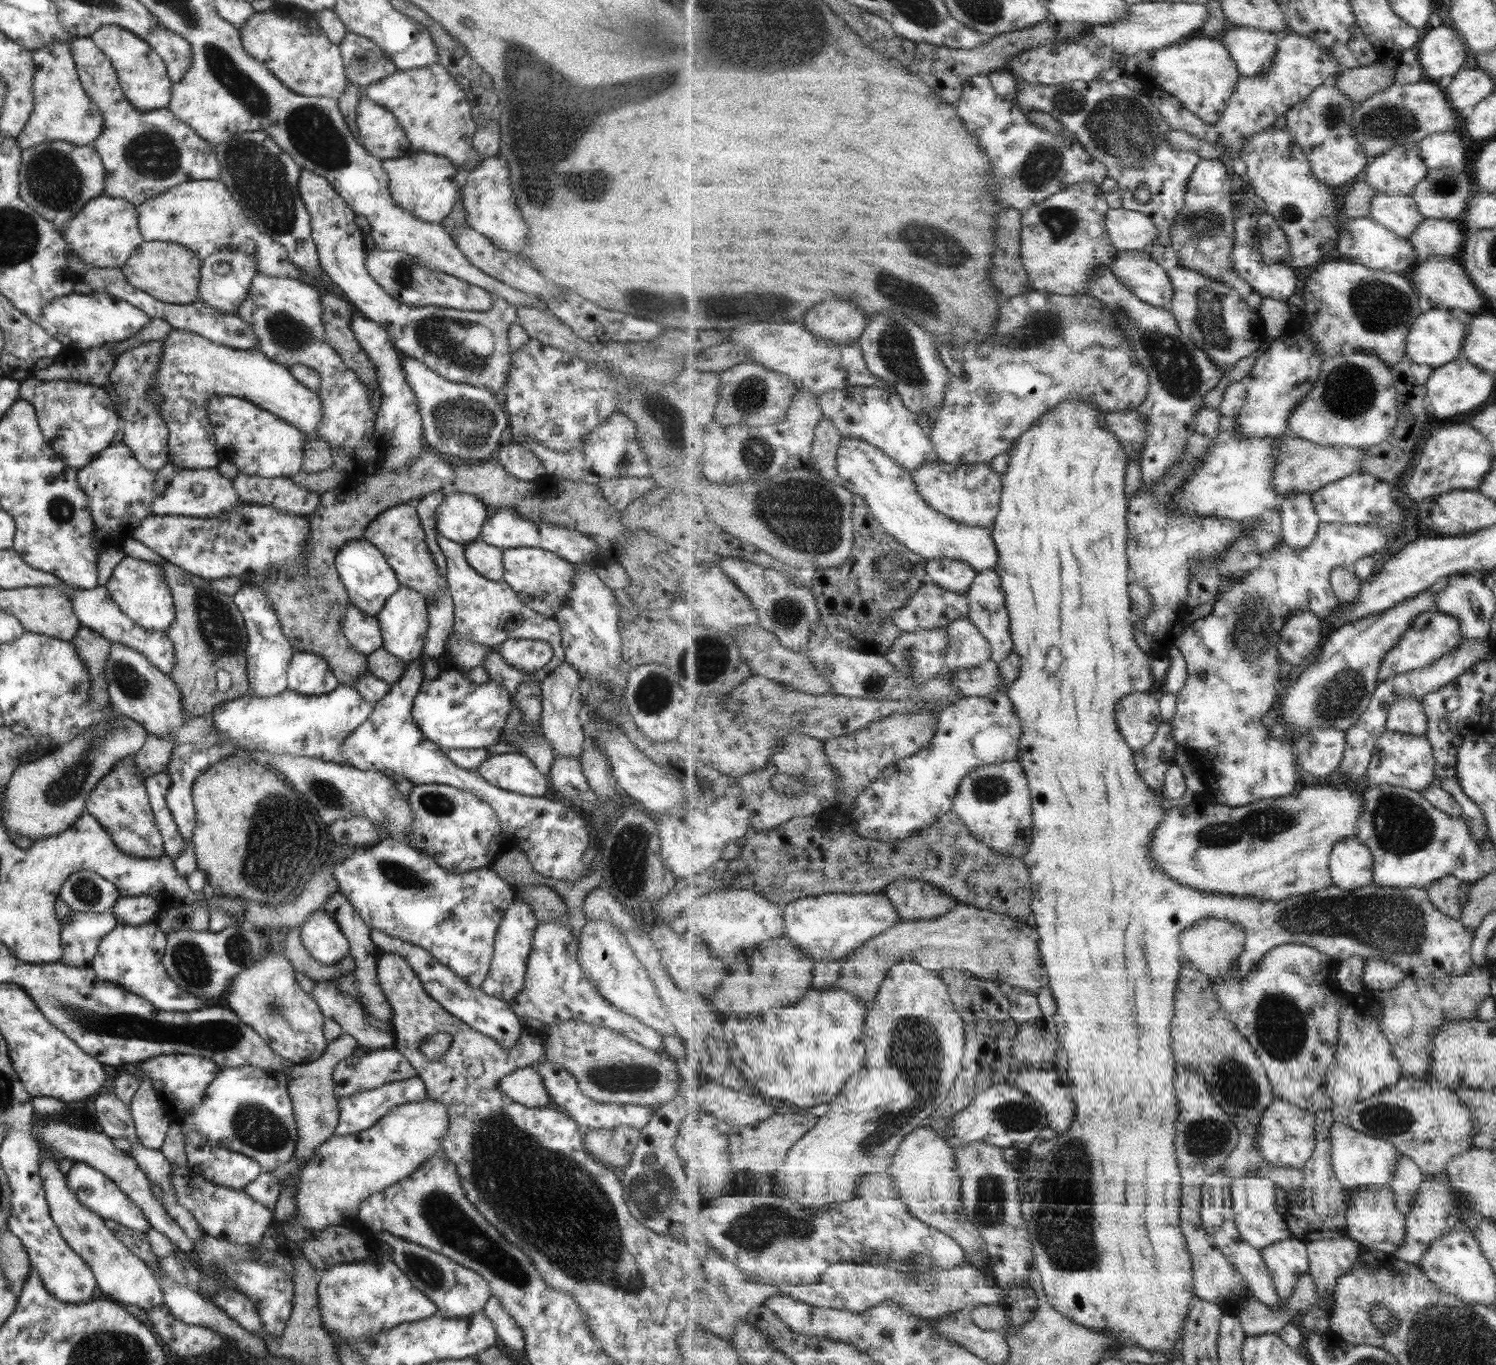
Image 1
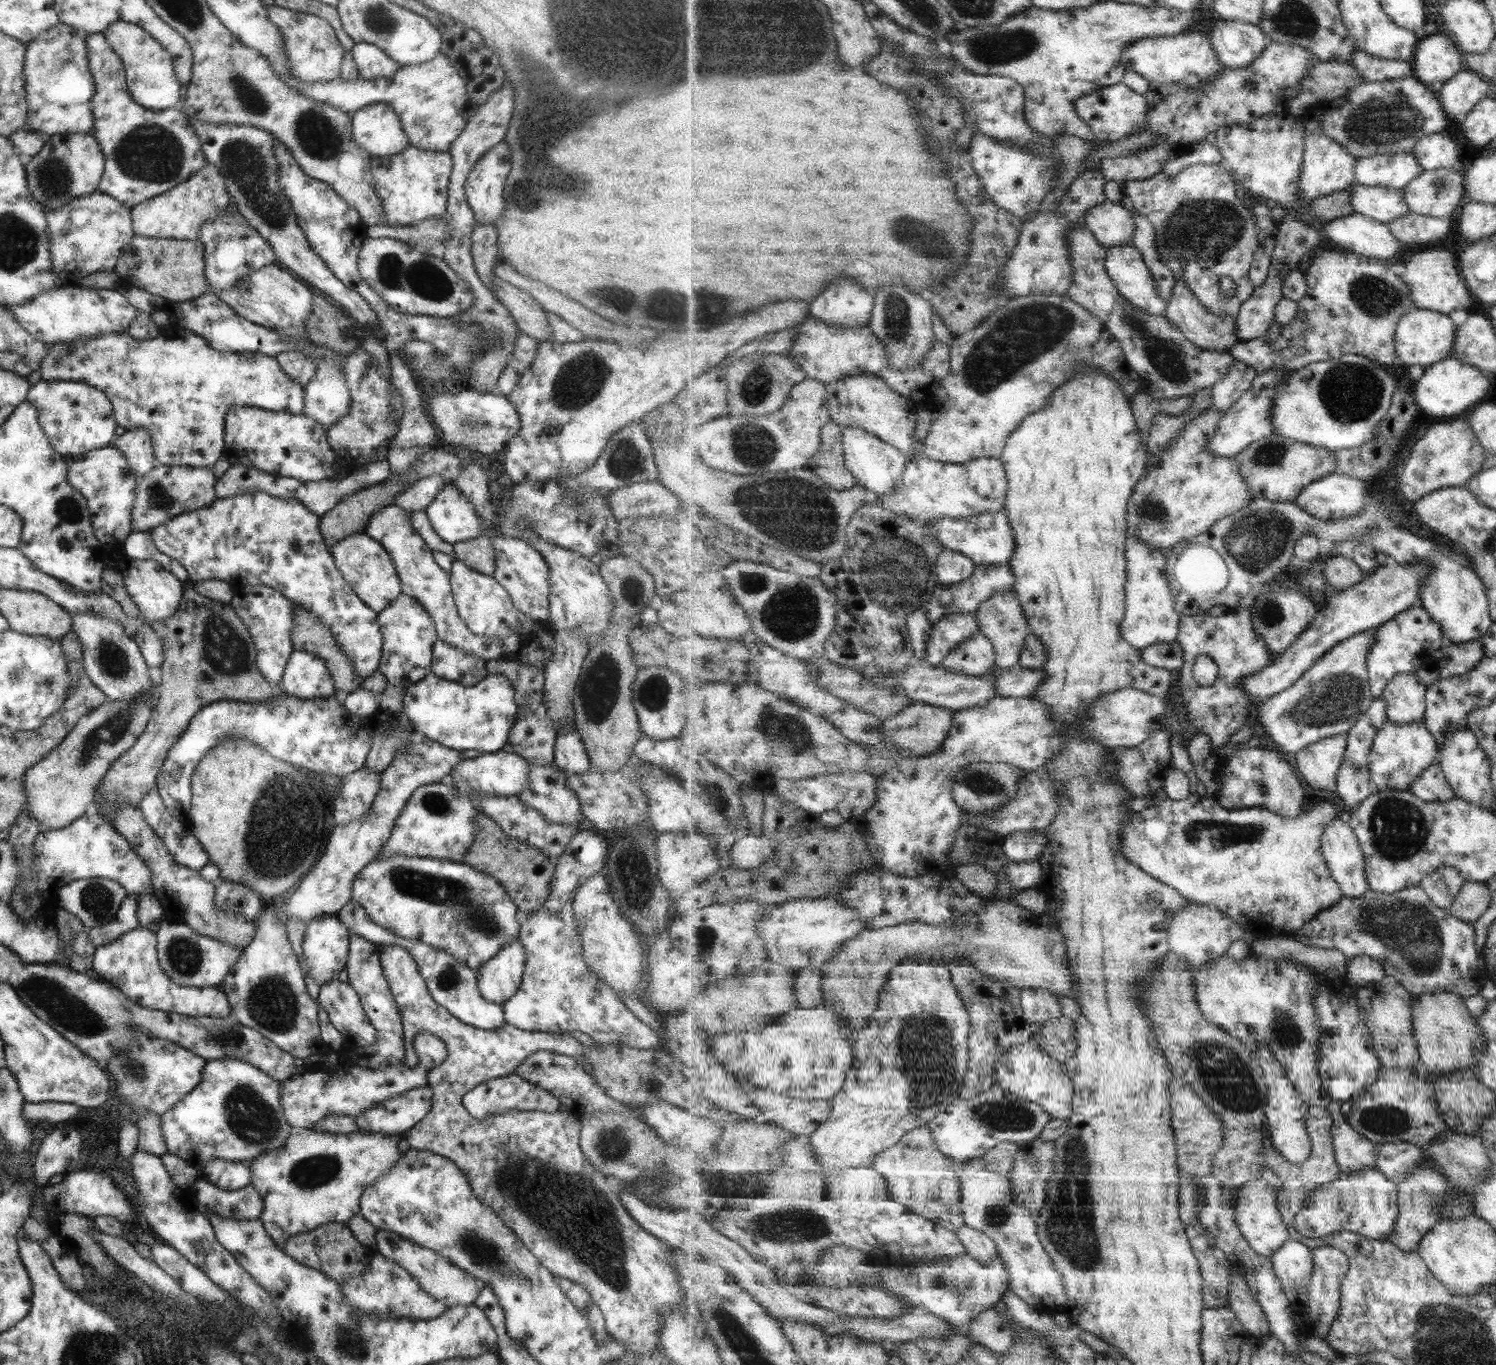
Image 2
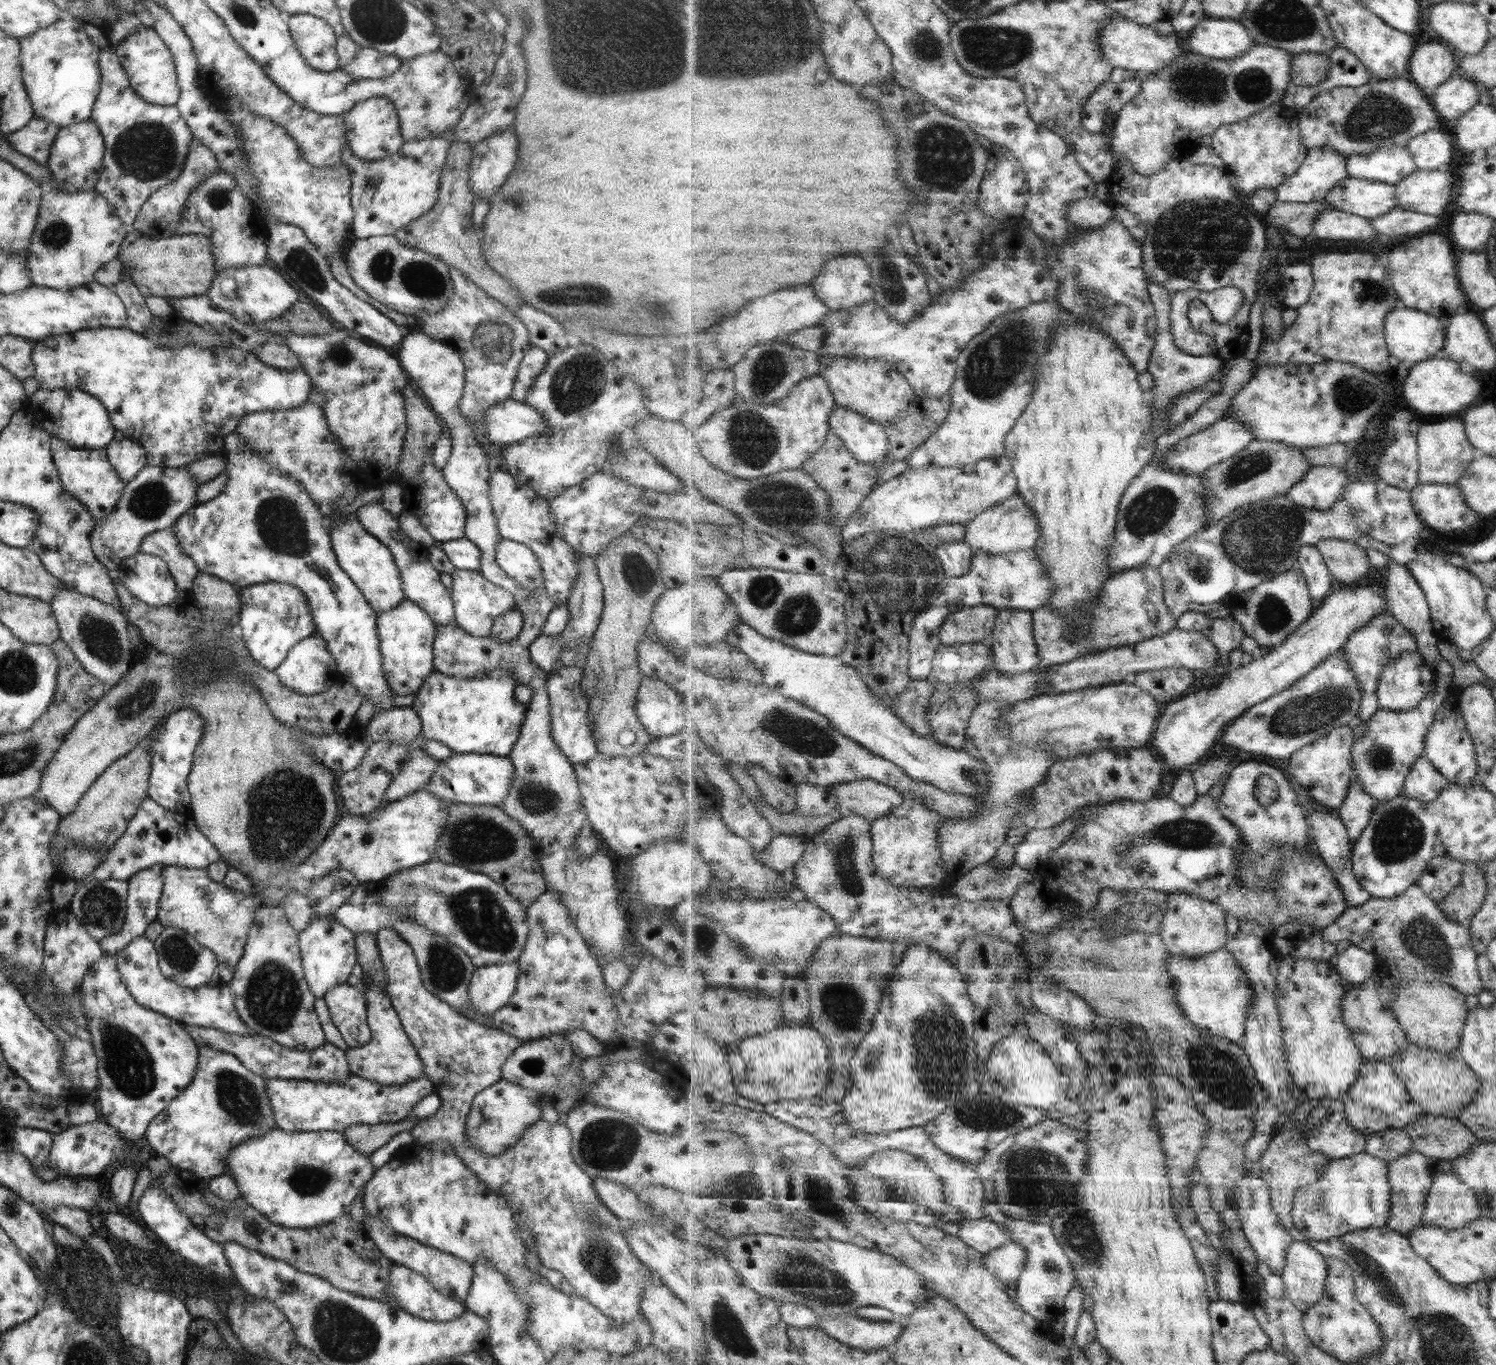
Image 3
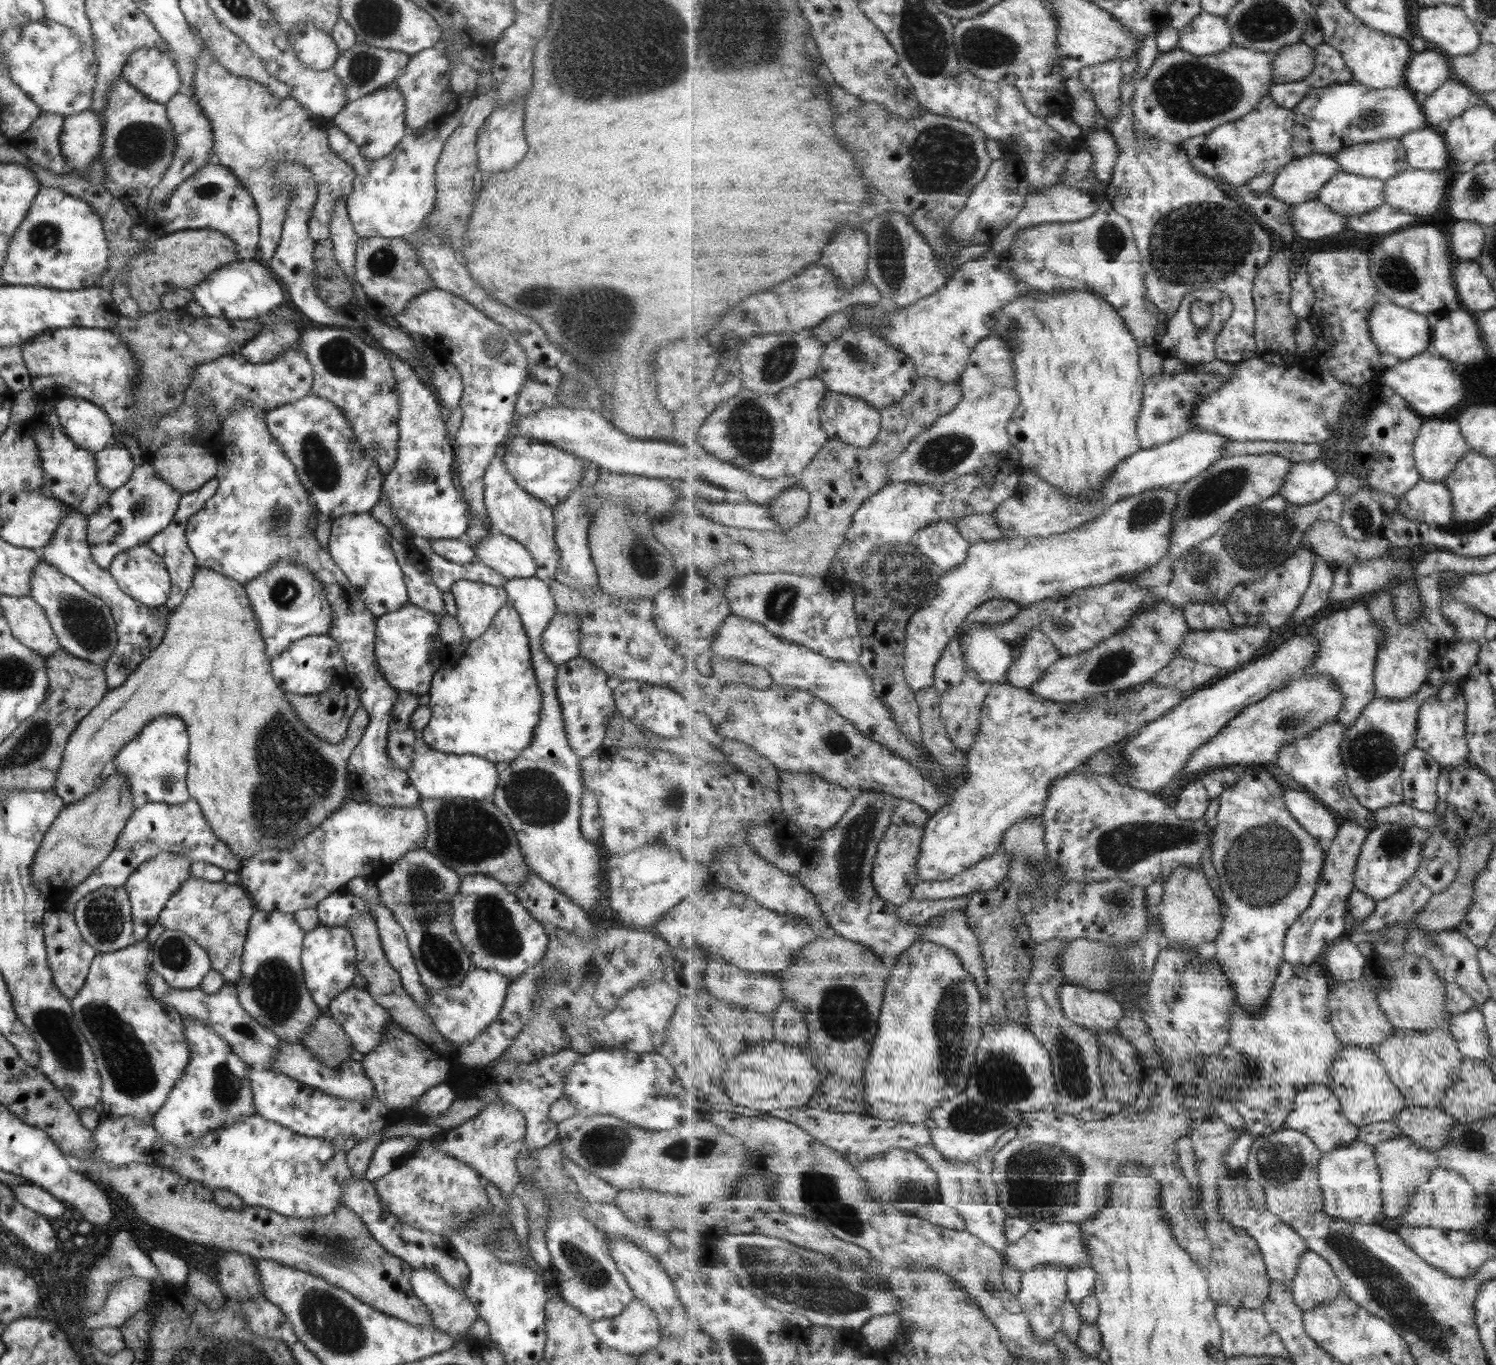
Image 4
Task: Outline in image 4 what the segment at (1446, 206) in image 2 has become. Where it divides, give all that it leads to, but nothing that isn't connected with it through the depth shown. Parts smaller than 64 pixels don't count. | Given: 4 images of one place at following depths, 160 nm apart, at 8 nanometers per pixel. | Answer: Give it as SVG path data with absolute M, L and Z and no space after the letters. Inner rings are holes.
M1411 168L1386 181L1386 202L1409 214L1431 216L1439 210L1447 184L1441 172Z

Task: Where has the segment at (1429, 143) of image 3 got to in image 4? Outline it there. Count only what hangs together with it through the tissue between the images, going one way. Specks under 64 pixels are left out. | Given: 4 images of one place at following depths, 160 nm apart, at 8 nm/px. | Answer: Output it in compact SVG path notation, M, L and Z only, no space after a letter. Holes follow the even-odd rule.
M1431 128L1409 132L1402 138L1413 169L1441 172L1447 166L1449 150L1445 138Z

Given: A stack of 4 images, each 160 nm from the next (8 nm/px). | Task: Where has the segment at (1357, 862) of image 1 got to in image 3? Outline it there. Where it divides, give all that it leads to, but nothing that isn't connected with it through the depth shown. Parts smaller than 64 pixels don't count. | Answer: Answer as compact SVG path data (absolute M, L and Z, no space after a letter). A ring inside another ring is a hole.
M1317 808L1312 810L1312 812L1306 812L1306 815L1310 822L1314 849L1332 870L1336 881L1344 891L1349 906L1364 905L1365 902L1371 900L1372 894L1368 890L1365 890L1364 886L1361 886L1360 880L1354 873L1352 860L1354 850L1351 848L1352 842L1350 841L1350 834L1345 823L1340 817L1335 818L1335 816L1331 816L1328 810L1318 811Z

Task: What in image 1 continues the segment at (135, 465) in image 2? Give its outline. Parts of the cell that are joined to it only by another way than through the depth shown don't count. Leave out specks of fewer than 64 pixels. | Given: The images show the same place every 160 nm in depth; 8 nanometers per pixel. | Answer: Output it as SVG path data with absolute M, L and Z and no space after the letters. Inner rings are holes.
M151 340L128 348L116 356L113 370L109 372L106 393L123 422L121 442L130 450L133 458L146 469L157 471L168 463L168 428L160 412L148 401L148 388L155 381L163 354L162 341Z

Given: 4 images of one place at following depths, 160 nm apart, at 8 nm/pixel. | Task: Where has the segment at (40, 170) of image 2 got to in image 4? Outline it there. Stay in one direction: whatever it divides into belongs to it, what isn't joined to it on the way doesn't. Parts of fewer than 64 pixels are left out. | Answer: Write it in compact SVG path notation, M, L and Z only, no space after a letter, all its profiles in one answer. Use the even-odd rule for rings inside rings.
M89 109L62 120L58 145L62 159L75 174L96 160L102 140L102 122Z

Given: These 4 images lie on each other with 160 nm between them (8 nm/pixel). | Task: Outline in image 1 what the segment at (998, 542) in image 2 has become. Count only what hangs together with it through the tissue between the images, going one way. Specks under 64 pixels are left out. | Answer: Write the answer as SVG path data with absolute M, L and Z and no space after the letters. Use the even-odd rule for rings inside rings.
M844 437L837 453L838 475L840 484L852 490L854 494L862 496L871 508L873 517L877 519L887 534L894 536L903 546L921 558L953 558L969 563L976 571L993 569L998 565L999 553L995 539L992 535L993 527L981 528L979 526L967 526L955 522L952 518L934 510L917 490L916 482L912 474L905 470L898 462L895 462L884 450L857 438Z

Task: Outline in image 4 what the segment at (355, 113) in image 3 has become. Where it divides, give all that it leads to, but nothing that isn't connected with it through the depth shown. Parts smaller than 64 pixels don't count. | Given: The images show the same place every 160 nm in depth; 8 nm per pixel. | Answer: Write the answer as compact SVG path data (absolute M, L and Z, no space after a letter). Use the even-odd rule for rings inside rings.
M394 85L376 89L365 96L347 102L344 107L331 119L334 124L351 142L354 142L359 152L365 157L375 160L387 156L404 135L406 125L404 122L404 100Z

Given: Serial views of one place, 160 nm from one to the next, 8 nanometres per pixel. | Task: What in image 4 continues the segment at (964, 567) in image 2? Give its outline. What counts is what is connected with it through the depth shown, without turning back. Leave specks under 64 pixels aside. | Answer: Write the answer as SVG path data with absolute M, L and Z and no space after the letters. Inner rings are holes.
M946 518L945 520L932 521L932 524L921 528L915 537L915 546L921 549L944 572L953 570L956 566L967 560L970 543L957 528L958 519Z

